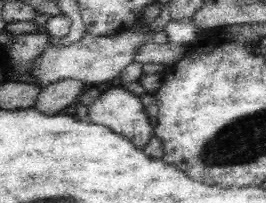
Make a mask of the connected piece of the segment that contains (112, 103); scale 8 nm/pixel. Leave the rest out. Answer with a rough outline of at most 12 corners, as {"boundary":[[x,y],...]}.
{"boundary":[[123,86],[90,104],[88,122],[143,149],[154,129],[140,97]]}

